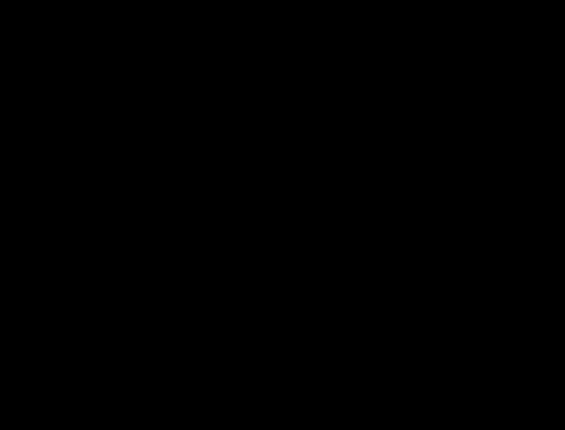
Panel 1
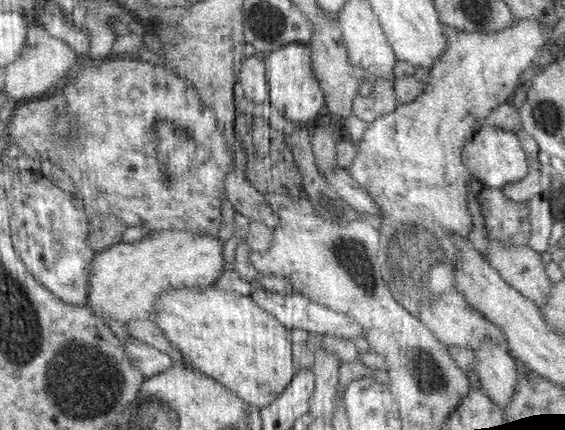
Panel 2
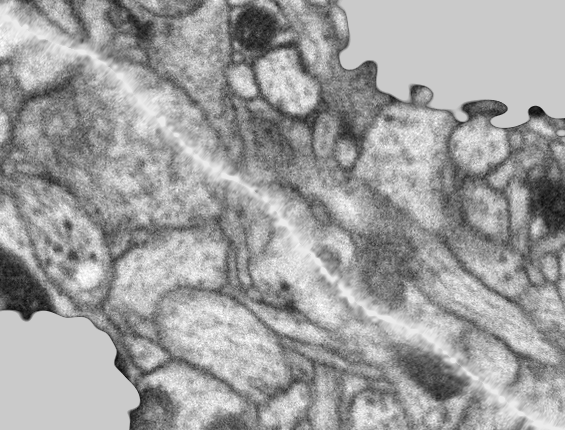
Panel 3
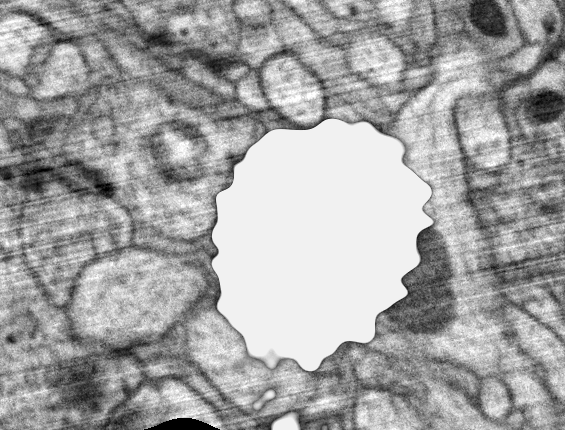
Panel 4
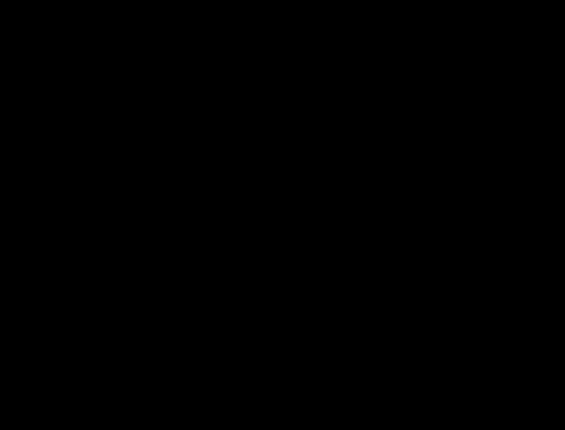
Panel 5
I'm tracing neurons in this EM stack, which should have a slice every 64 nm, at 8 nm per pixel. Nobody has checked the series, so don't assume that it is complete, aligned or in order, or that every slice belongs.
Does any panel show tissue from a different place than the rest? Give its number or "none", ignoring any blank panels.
none

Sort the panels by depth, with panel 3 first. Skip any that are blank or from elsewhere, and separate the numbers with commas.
3, 2, 4

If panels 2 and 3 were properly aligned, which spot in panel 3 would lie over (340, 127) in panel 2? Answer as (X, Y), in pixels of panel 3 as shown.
(341, 124)

